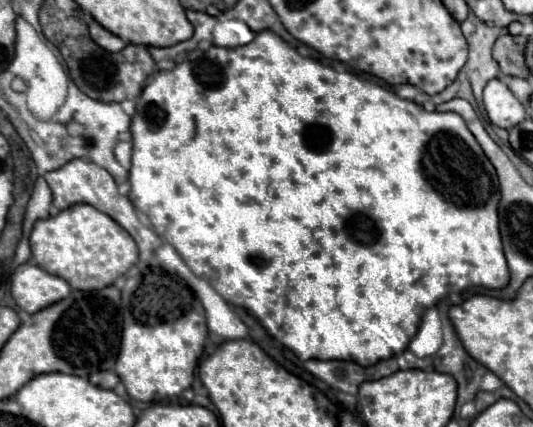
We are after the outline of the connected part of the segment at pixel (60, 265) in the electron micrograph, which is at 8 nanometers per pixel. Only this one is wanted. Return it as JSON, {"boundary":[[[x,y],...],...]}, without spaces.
{"boundary":[[[74,204],[74,206],[58,212],[52,218],[38,220],[34,224],[34,230],[30,236],[30,248],[32,248],[32,258],[36,260],[38,266],[42,266],[46,272],[70,282],[70,286],[74,290],[84,290],[84,292],[100,290],[100,288],[114,284],[118,276],[126,274],[138,262],[138,246],[132,240],[132,236],[122,226],[118,226],[110,216],[98,212],[90,204]]]}

